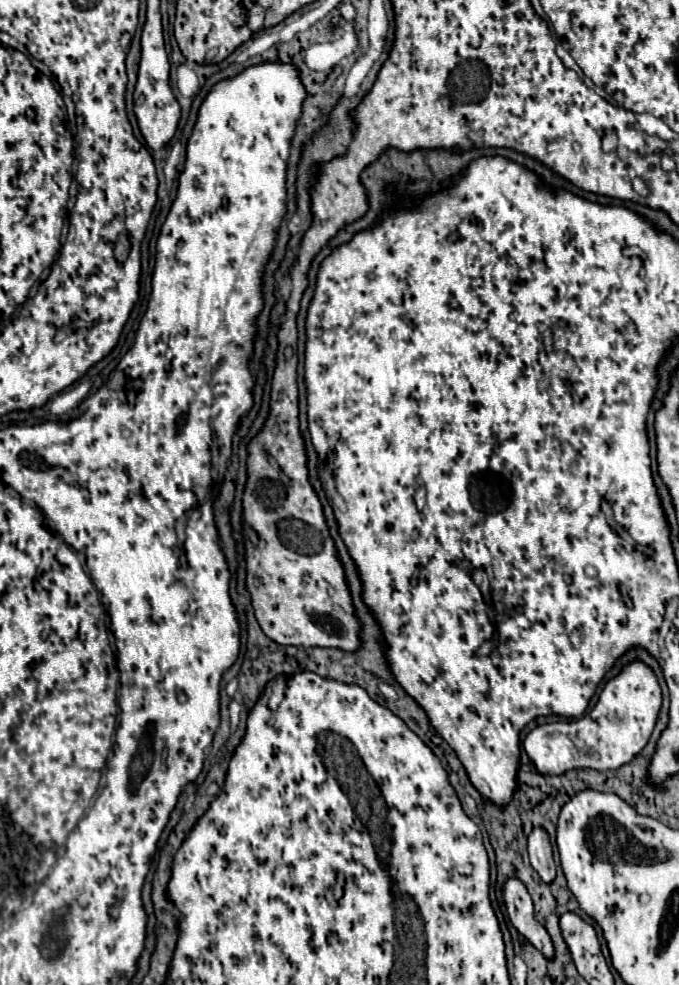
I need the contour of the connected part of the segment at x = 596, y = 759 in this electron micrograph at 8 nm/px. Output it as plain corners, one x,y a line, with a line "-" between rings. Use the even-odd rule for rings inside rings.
635,660
625,666
619,676
605,684
601,698
591,712
575,720
537,726
527,734
523,746
541,774
563,774
573,768
615,770
631,762
643,750
657,722
659,708
661,688
655,674
641,660
-
563,736
573,742
573,746
563,744

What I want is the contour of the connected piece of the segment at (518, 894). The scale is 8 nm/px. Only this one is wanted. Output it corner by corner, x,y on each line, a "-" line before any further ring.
509,878
503,888
503,898
507,906
507,914
511,924
547,958
555,958
555,948
551,942
551,936
547,930
535,920
533,916
533,904
529,894
525,892
525,886
517,878

